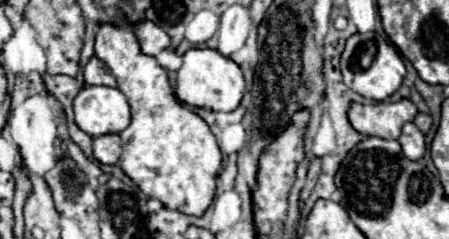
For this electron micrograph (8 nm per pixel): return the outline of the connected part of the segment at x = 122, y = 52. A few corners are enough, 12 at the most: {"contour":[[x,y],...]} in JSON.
{"contour":[[101,23],[95,57],[131,105],[119,167],[201,217],[221,151],[131,29]]}

